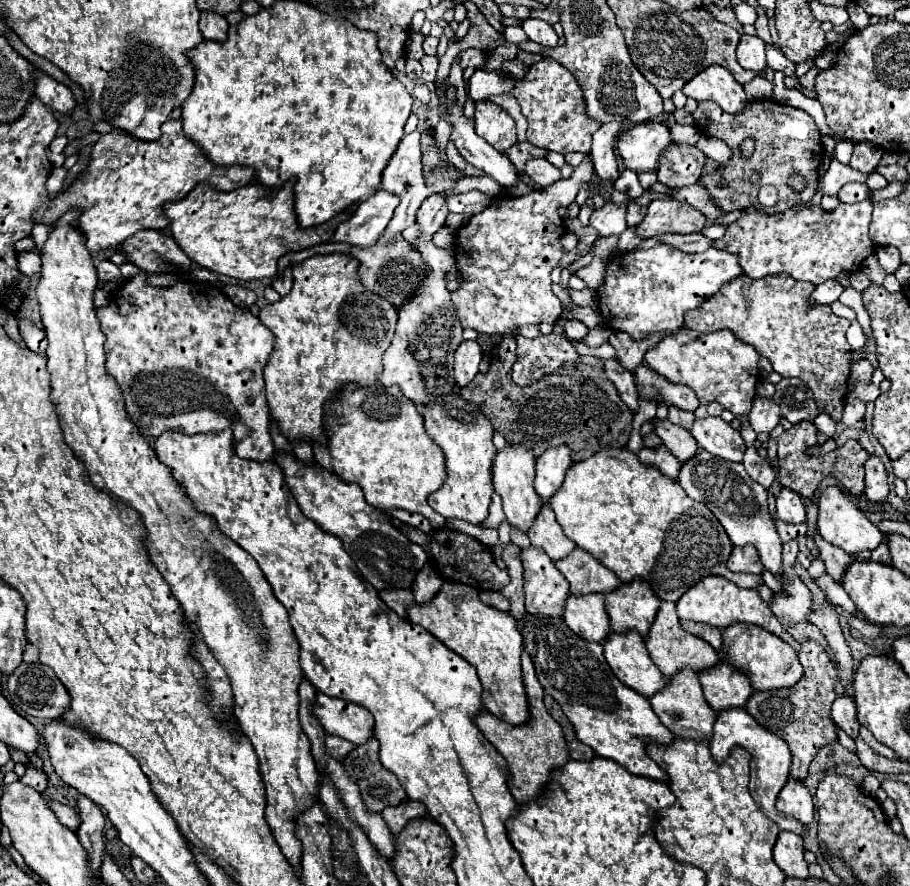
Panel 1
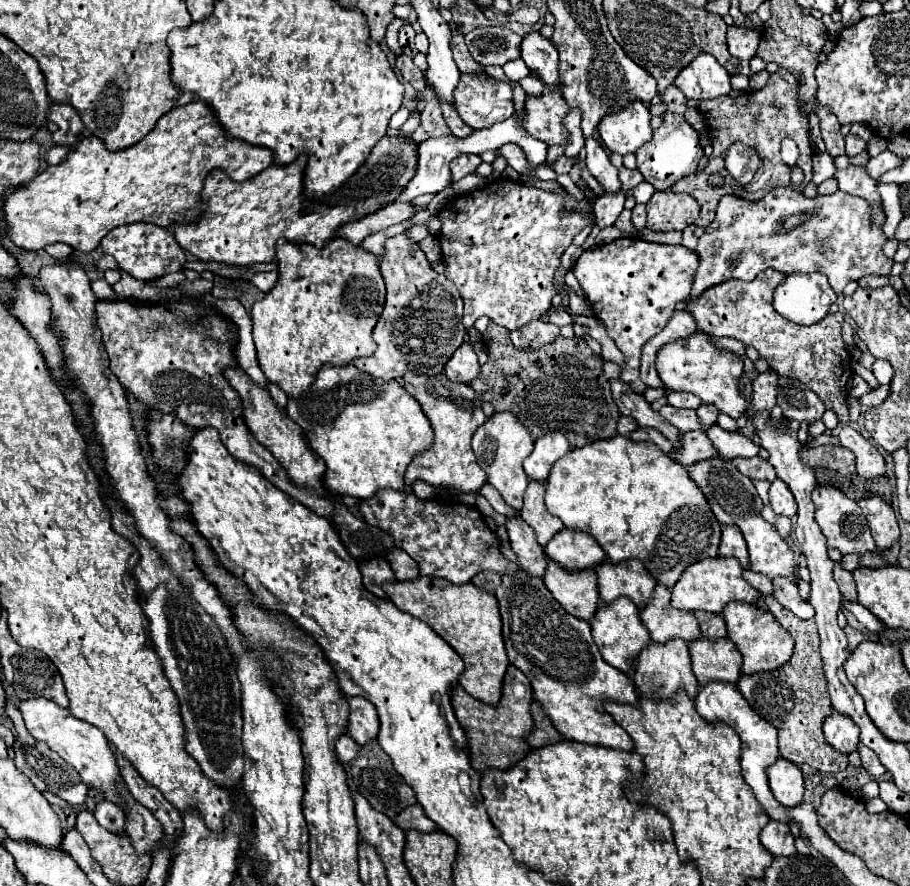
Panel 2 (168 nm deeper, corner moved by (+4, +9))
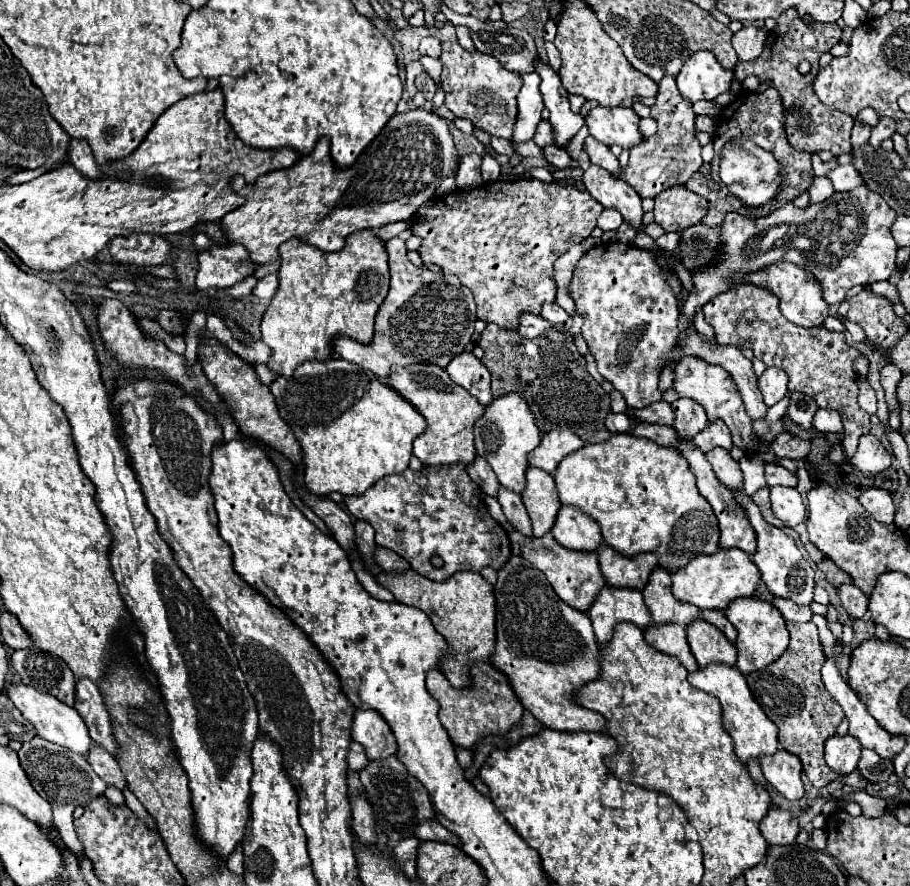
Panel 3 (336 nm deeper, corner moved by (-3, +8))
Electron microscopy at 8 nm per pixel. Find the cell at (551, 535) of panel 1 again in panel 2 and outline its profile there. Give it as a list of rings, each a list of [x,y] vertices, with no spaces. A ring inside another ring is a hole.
[[[530,480],[526,494],[524,494],[524,506],[520,510],[520,516],[534,528],[536,540],[540,546],[546,546],[548,540],[564,528],[562,520],[548,512],[544,504],[544,482]]]

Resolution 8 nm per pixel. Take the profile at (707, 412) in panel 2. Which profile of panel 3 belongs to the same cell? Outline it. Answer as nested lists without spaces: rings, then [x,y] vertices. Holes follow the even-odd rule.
[[[709,421],[703,431],[699,431],[693,439],[703,451],[709,451],[713,447],[725,447],[731,449],[731,433],[723,421]]]

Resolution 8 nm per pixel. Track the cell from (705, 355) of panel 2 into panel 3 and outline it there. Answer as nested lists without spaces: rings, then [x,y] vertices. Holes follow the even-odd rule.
[[[681,357],[675,363],[673,371],[675,371],[673,373],[673,389],[679,393],[679,397],[689,397],[689,399],[699,401],[705,407],[709,421],[715,421],[717,417],[723,419],[733,435],[733,445],[745,449],[747,453],[757,451],[759,439],[751,431],[751,419],[747,417],[747,413],[743,409],[743,401],[739,397],[739,391],[735,389],[735,381],[731,381],[731,375],[723,367],[701,361],[699,357]]]

